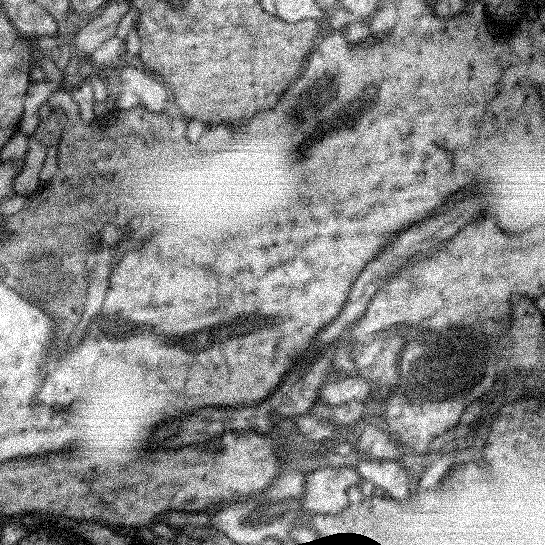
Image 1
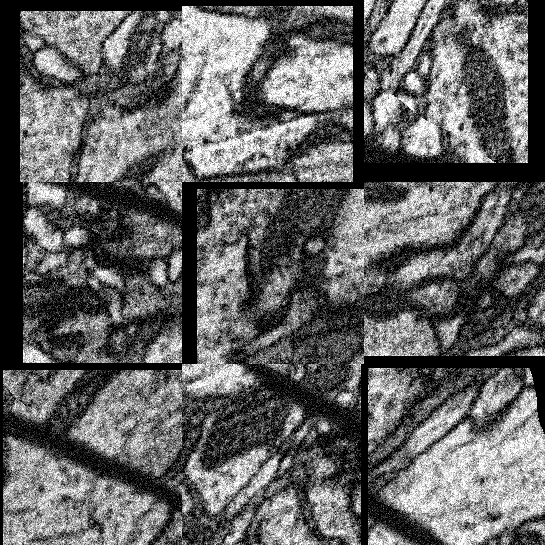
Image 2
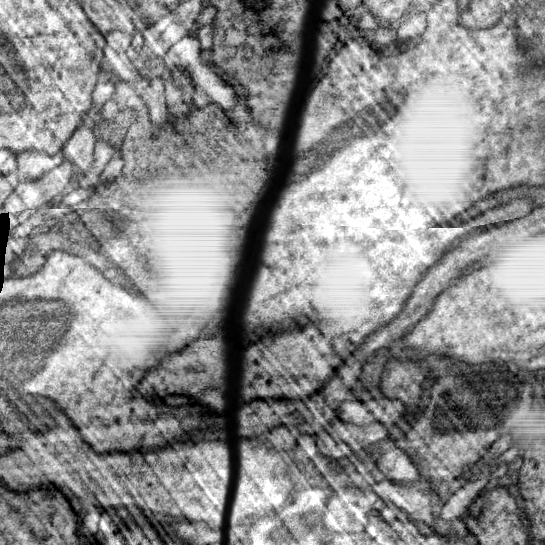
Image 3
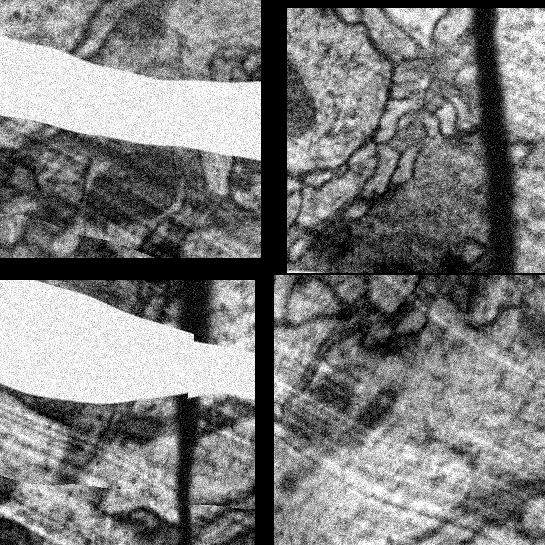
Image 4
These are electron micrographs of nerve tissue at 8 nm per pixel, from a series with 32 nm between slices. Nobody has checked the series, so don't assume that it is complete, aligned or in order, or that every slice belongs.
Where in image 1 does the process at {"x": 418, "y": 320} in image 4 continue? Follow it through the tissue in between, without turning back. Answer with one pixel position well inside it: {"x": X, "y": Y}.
{"x": 387, "y": 19}

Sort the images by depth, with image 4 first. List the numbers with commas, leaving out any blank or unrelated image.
4, 1, 3, 2

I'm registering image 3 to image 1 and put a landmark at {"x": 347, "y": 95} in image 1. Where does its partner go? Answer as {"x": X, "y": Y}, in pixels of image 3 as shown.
{"x": 373, "y": 97}

